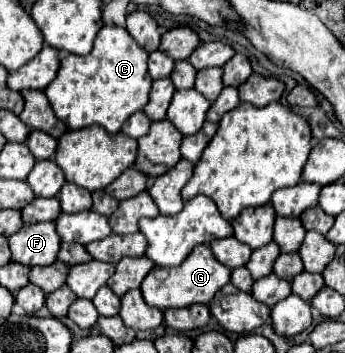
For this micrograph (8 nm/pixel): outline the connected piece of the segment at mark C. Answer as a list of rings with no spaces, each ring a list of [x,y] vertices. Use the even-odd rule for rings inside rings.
[[[107,25],[99,31],[89,55],[67,55],[59,73],[45,89],[55,115],[69,127],[81,129],[101,125],[109,133],[119,133],[123,123],[141,111],[149,99],[151,83],[147,73],[149,53],[129,35],[125,27]]]

